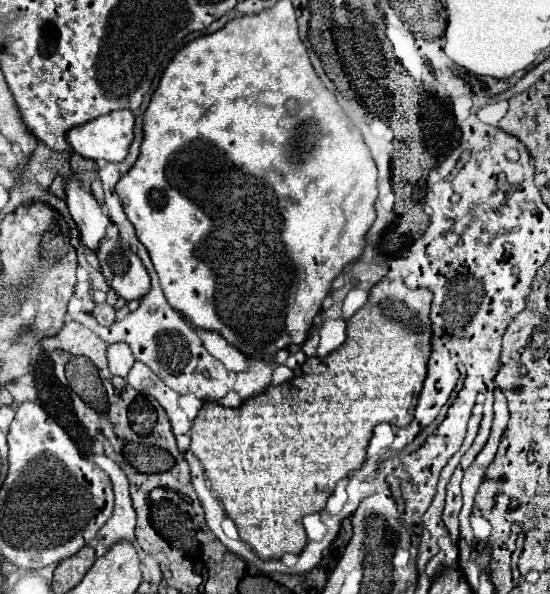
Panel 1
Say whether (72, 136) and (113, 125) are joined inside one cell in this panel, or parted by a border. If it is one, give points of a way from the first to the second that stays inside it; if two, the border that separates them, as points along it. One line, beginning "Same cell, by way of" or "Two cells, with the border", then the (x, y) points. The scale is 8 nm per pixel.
Same cell, by way of (101, 137)

